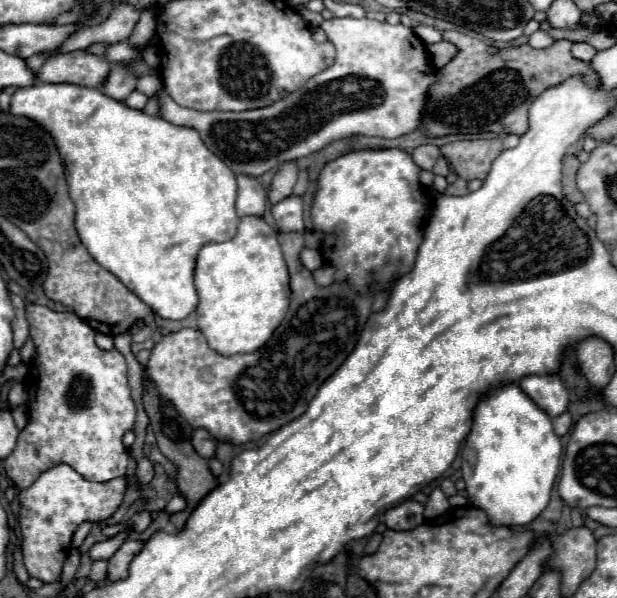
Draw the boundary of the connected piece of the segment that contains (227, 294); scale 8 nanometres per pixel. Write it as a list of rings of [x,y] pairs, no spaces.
[[[242,217],[238,233],[230,241],[208,243],[200,249],[194,285],[198,291],[198,329],[214,351],[236,355],[260,349],[284,319],[290,299],[288,269],[276,231],[262,217]]]

